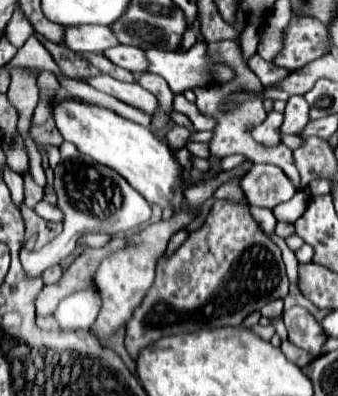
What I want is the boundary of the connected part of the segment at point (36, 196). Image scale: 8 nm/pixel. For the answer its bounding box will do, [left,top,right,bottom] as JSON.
[23,172,43,208]

